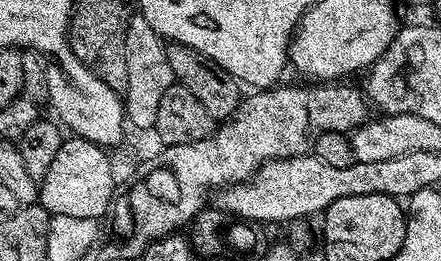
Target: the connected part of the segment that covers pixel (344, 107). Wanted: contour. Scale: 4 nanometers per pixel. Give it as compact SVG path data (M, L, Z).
M311 83L311 86L309 87L281 87L282 85L279 85L267 90L252 92L250 94L251 97L247 98L246 96L245 98L242 98L239 105L233 110L230 116L228 116L226 120L220 122L216 126L214 132L205 139L198 140L195 143L174 145L174 154L175 157L178 158L178 161L176 161L176 174L179 177L180 188L185 191L201 191L199 189L209 185L219 185L218 187L223 187L226 185L240 184L246 180L250 180L252 174L254 174L265 161L308 156L315 148L315 140L321 135L325 135L326 133L350 134L352 131L359 129L367 124L369 120L369 114L367 114L369 101L362 88L354 89L353 86L347 84L351 83Z

